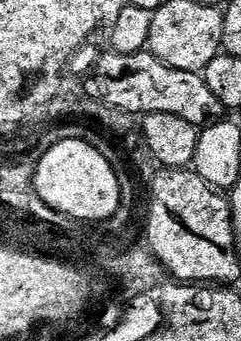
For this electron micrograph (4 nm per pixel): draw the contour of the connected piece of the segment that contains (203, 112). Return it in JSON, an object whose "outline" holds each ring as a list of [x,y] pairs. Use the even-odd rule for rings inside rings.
{"outline":[[[107,51],[107,54],[99,61],[99,74],[91,77],[83,85],[84,94],[98,101],[104,101],[107,105],[117,107],[121,111],[132,115],[146,115],[160,113],[161,115],[177,115],[185,119],[185,123],[193,123],[197,127],[206,127],[214,122],[224,120],[225,110],[221,99],[213,95],[209,83],[205,83],[202,73],[193,71],[177,71],[161,59],[157,59],[149,51],[141,53],[116,53]]]}

